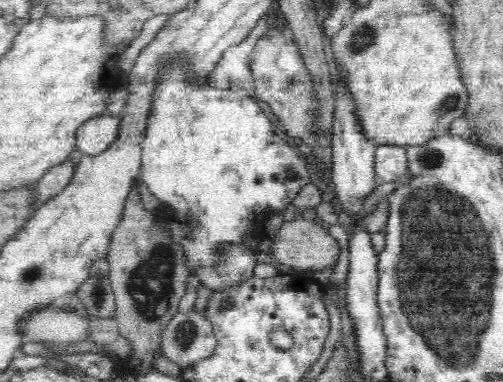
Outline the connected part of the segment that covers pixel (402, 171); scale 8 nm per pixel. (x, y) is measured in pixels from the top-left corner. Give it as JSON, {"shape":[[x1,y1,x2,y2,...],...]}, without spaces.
{"shape":[[380,146,375,151,375,176,384,184,407,180,410,174,406,150,398,146]]}

